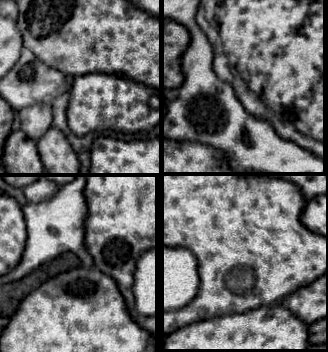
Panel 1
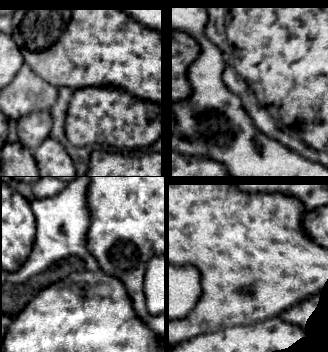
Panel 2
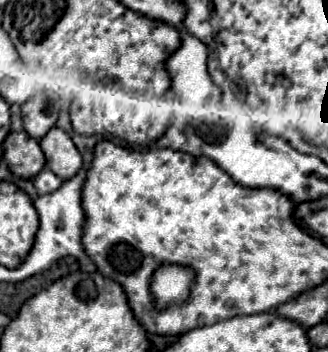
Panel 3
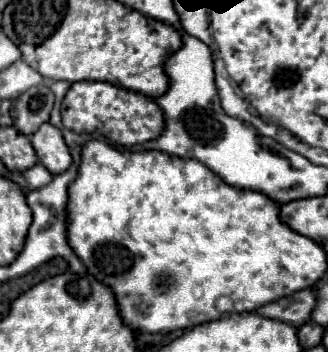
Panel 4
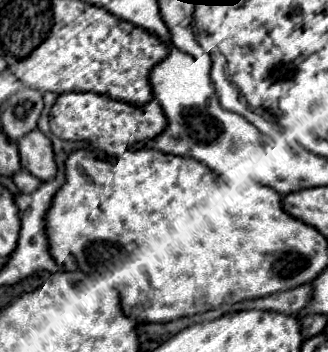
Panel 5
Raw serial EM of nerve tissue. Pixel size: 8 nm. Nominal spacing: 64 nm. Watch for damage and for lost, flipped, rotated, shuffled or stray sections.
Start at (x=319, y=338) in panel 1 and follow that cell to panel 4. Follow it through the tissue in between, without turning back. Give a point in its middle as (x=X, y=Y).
(x=310, y=335)

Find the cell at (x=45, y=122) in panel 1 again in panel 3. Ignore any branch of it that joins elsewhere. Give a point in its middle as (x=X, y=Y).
(x=39, y=117)

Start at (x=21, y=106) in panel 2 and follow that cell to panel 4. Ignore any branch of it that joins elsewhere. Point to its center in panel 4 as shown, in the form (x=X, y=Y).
(x=12, y=82)

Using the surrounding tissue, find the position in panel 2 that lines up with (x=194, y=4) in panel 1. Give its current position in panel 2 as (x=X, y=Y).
(x=207, y=16)

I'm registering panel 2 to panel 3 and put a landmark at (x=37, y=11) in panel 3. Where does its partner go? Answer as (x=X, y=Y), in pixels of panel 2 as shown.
(x=38, y=22)

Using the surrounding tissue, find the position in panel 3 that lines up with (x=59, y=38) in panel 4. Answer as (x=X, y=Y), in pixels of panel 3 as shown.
(x=54, y=37)

